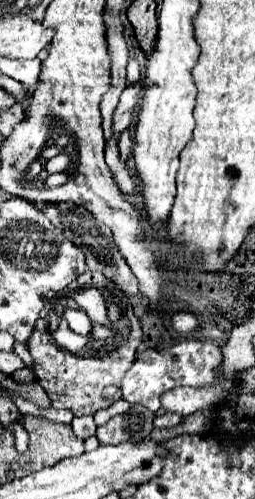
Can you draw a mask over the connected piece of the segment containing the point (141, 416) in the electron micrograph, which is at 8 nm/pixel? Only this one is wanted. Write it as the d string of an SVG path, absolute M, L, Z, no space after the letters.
M134 405L130 413L112 417L106 425L98 427L96 437L100 445L118 445L122 441L142 441L152 431L154 413L142 405Z

